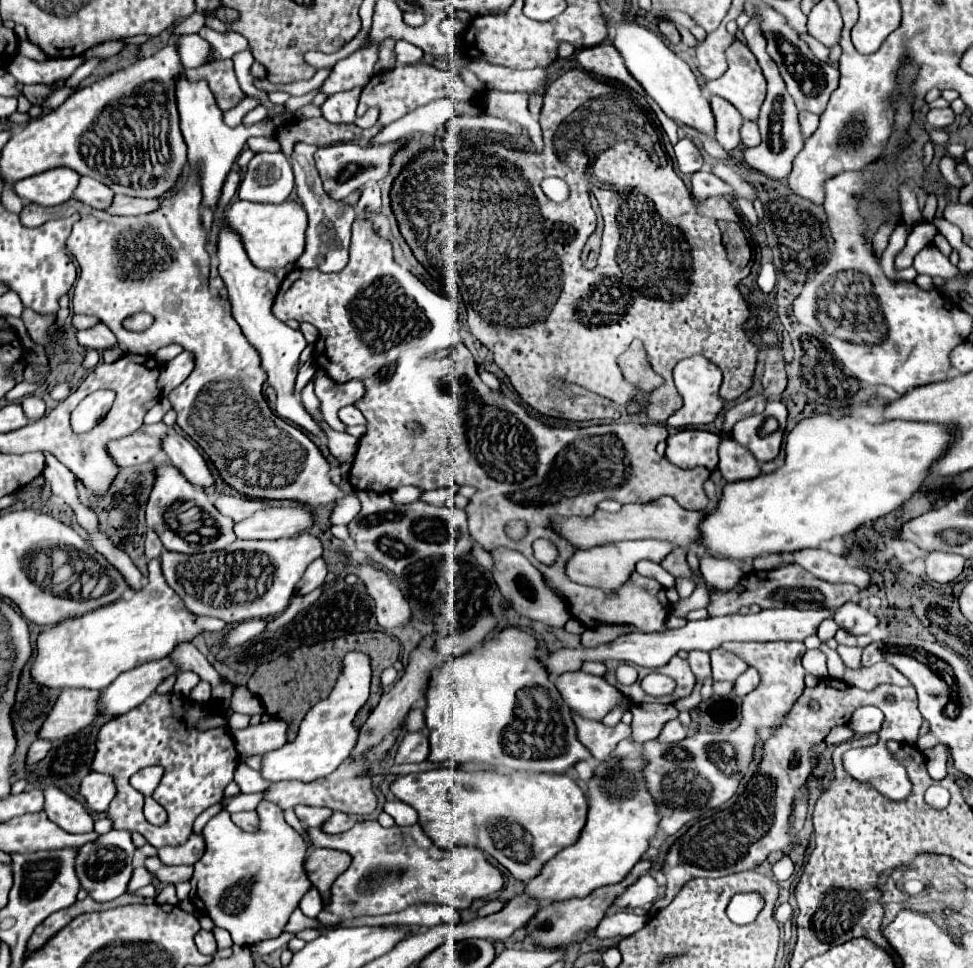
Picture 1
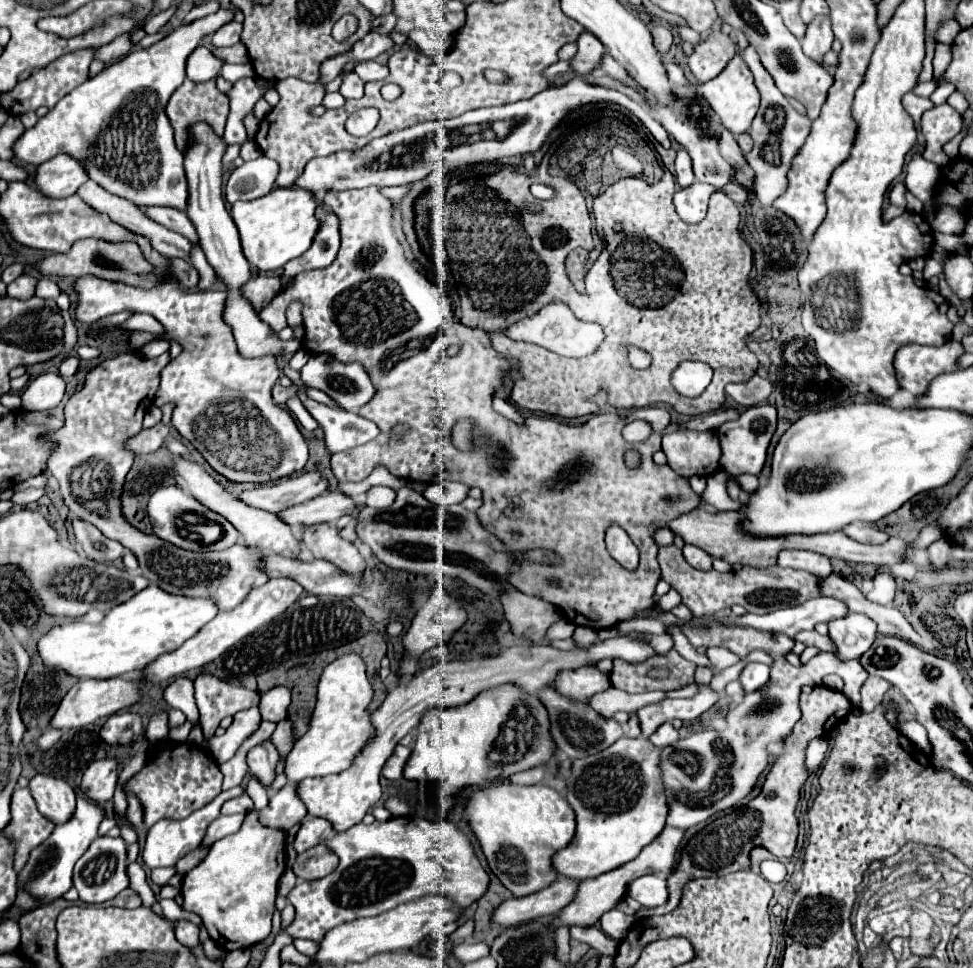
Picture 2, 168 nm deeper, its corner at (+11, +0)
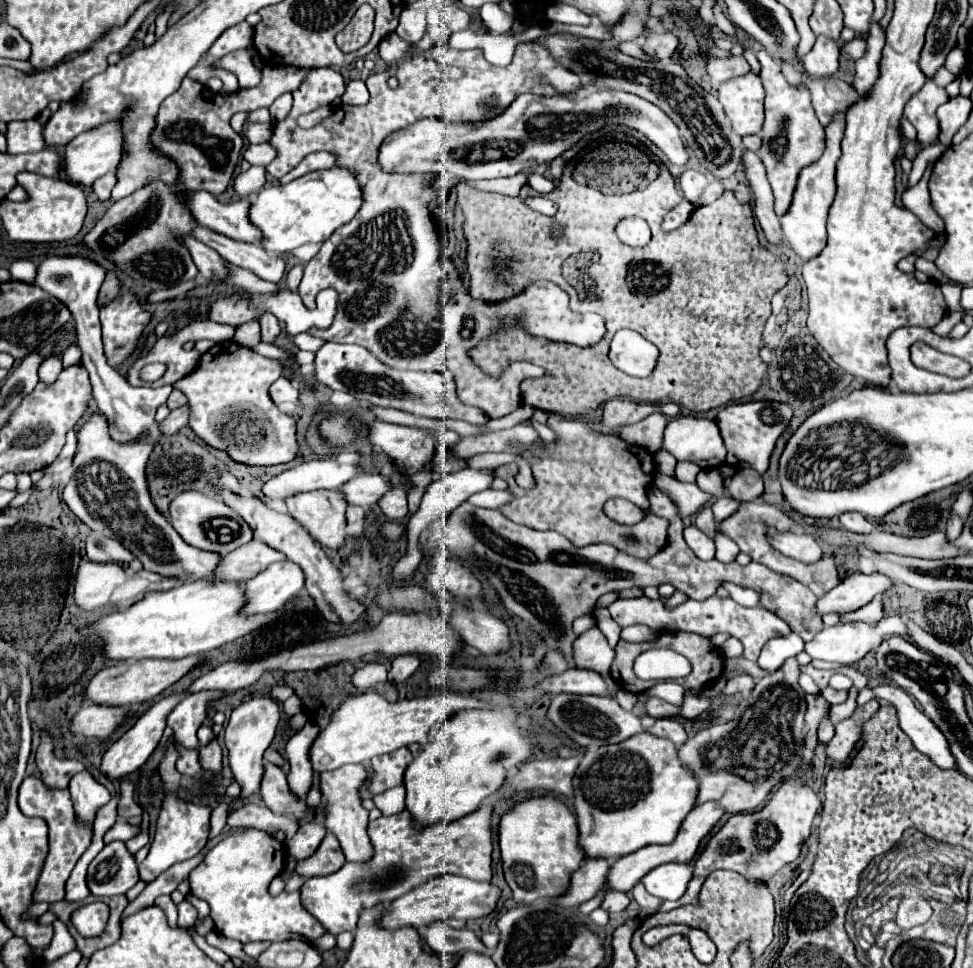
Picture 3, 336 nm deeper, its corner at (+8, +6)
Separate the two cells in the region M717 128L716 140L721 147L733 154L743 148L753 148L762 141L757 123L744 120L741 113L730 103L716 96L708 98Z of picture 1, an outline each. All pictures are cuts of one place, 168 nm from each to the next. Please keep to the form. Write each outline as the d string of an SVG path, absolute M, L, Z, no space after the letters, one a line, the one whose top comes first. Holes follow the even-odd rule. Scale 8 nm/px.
M710 96L708 100L709 104L711 104L711 111L713 111L715 118L715 127L717 128L716 140L719 141L719 145L725 151L737 154L735 151L739 149L739 153L743 149L740 129L744 119L741 113L725 99Z
M744 120L740 129L740 139L743 148L753 148L762 141L757 123L754 121Z

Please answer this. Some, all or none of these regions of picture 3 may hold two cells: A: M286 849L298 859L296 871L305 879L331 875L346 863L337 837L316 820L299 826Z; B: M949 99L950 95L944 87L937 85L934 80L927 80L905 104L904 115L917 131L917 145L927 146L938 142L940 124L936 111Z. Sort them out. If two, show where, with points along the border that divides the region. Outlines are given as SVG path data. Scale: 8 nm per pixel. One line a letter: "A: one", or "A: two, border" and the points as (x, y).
A: two, border (328, 832), (318, 844), (315, 852), (306, 859), (298, 860)
B: one

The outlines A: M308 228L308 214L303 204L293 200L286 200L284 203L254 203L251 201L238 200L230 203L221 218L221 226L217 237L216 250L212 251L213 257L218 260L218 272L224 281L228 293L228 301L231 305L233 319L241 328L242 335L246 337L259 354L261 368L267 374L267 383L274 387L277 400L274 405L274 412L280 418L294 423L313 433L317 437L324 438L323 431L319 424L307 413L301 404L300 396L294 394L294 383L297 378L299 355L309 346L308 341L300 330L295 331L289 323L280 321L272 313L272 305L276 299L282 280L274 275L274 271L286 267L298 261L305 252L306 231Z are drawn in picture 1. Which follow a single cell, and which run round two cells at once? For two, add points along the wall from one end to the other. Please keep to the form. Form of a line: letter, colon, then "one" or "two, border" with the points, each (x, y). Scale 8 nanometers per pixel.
A: two, border (224, 215), (226, 222), (240, 237), (248, 258), (259, 268), (271, 269), (273, 271)

